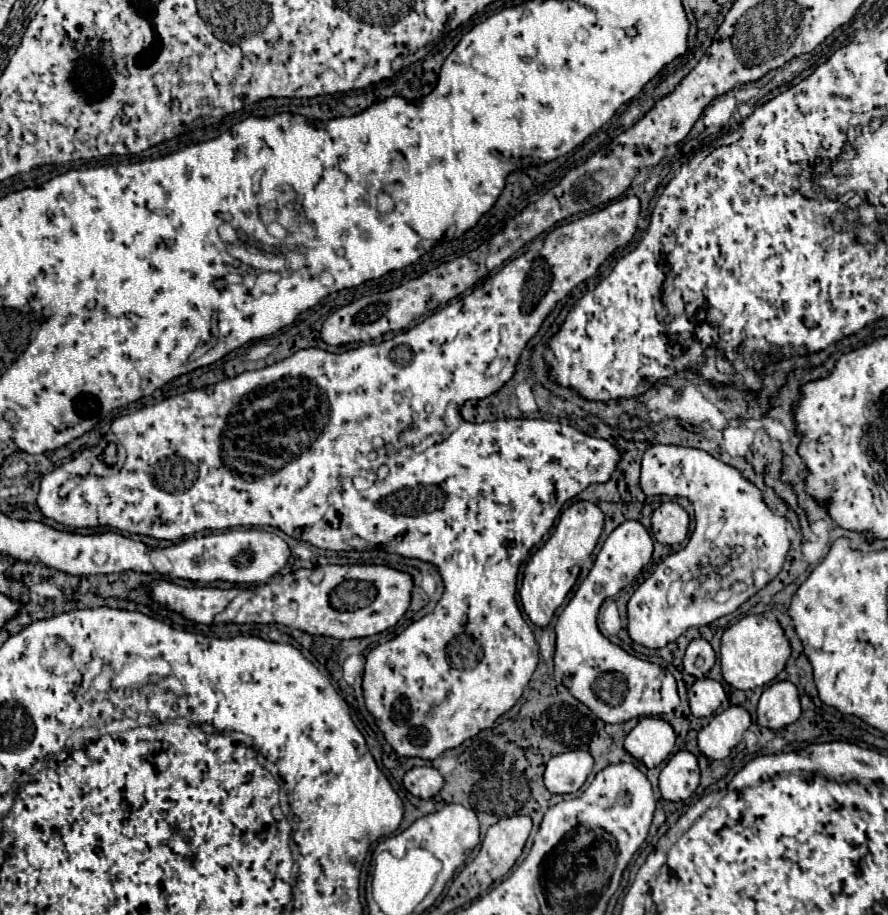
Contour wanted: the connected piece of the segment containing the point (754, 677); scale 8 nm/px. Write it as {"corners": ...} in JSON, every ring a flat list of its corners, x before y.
{"corners":[[748,615,740,619,736,625,728,627,722,635,722,677,728,685,748,691,756,687,764,687,770,683,786,665,790,657,790,643,784,637,782,627,776,621,770,621,762,615]]}

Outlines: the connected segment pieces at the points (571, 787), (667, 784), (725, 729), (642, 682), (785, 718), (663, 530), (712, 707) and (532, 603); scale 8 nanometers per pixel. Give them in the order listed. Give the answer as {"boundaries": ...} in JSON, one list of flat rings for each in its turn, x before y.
{"boundaries":[[[568,751,546,763,544,785,550,793,576,793,592,773,592,755,588,751]],[[678,751,660,773,660,793,666,801,688,799,700,783,698,761,688,751]],[[728,707,724,713,712,717,712,721,698,733,698,749,708,759,724,759,742,741,742,735,750,727,750,723,752,723,752,719,750,719,750,713,746,709,742,709,742,707]],[[624,521,620,527,616,527,608,535,608,539,604,541,604,545,602,545,602,549,600,549,600,553,598,553,598,557,594,561,592,571,588,573,588,577,584,579,584,583,574,593,574,597,570,599,570,603,564,607,562,615,556,621,554,679,560,681,580,703,588,705,588,709,592,709,592,713,596,713,596,717,600,717,604,723,624,723,628,719,638,719,642,715,644,717,664,715,664,713,674,711,678,707,678,703,680,703,678,691,676,691,676,679,666,669,628,655,618,645,610,643,598,631,598,623,596,623,596,615,598,615,598,609,600,609,602,601,606,597,610,597,610,595,616,595,628,583,633,583,644,569,644,565,650,561,653,551,652,537,644,529,644,525,640,521]],[[778,681,762,693,756,709,756,721,760,727,782,729,794,723,798,717,800,717,798,691,790,681]],[[666,501,652,513,652,533,664,545,680,545,688,535,690,517,676,503]],[[698,679,690,691,688,701,694,717,712,717,712,713,722,705,726,693,724,687,714,679]],[[576,501,568,509,562,511,558,525,554,527,552,535,548,541,530,557,524,569,524,579,522,579,522,589,520,589,520,599,526,615,530,621,538,627,548,627,552,621,556,609,564,603,566,595,574,587,580,565,592,555,598,537,604,529,604,515,598,509,598,505,590,501]]]}

